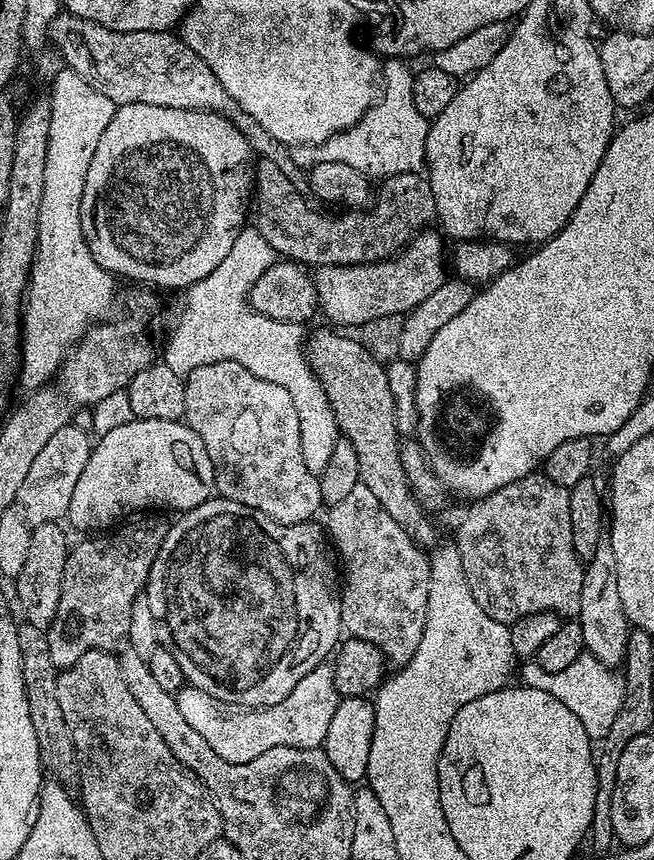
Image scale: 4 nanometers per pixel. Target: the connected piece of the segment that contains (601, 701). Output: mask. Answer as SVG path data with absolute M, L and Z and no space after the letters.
M587 654L574 658L566 670L551 672L542 670L534 662L529 663L527 687L534 690L546 690L546 694L554 694L562 706L566 706L582 722L586 734L594 742L602 742L606 734L610 734L610 726L614 726L614 718L618 718L618 710L622 706L624 693L624 677L615 668L608 668L598 658Z

